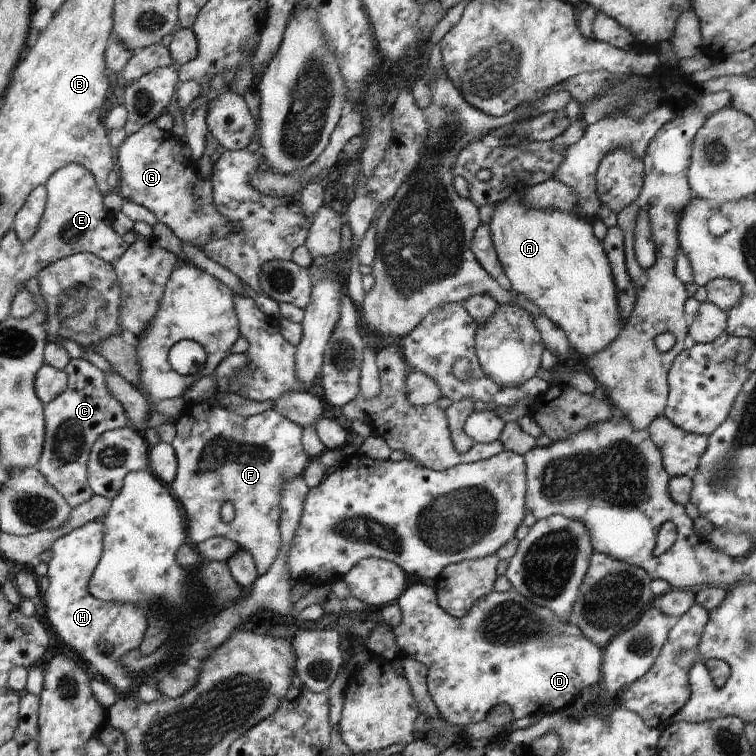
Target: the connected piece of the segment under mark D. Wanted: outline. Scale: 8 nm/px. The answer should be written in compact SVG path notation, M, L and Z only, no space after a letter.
M426 583L414 584L407 587L407 589L400 595L400 598L395 602L401 610L402 622L399 627L392 629L396 635L396 642L400 649L400 656L412 657L422 662L428 668L427 674L427 689L430 698L439 710L439 714L452 725L465 727L480 721L489 719L490 708L494 708L496 704L508 704L512 708L513 721L518 718L528 717L536 713L550 714L564 709L567 705L573 702L584 689L595 690L602 680L602 663L603 663L603 649L597 644L594 644L589 638L584 636L584 633L578 628L578 625L571 621L561 621L558 616L554 614L549 608L538 606L525 596L518 594L514 590L499 593L492 591L483 600L478 600L470 609L470 612L462 618L454 618L450 616L437 601L437 592L434 586Z

